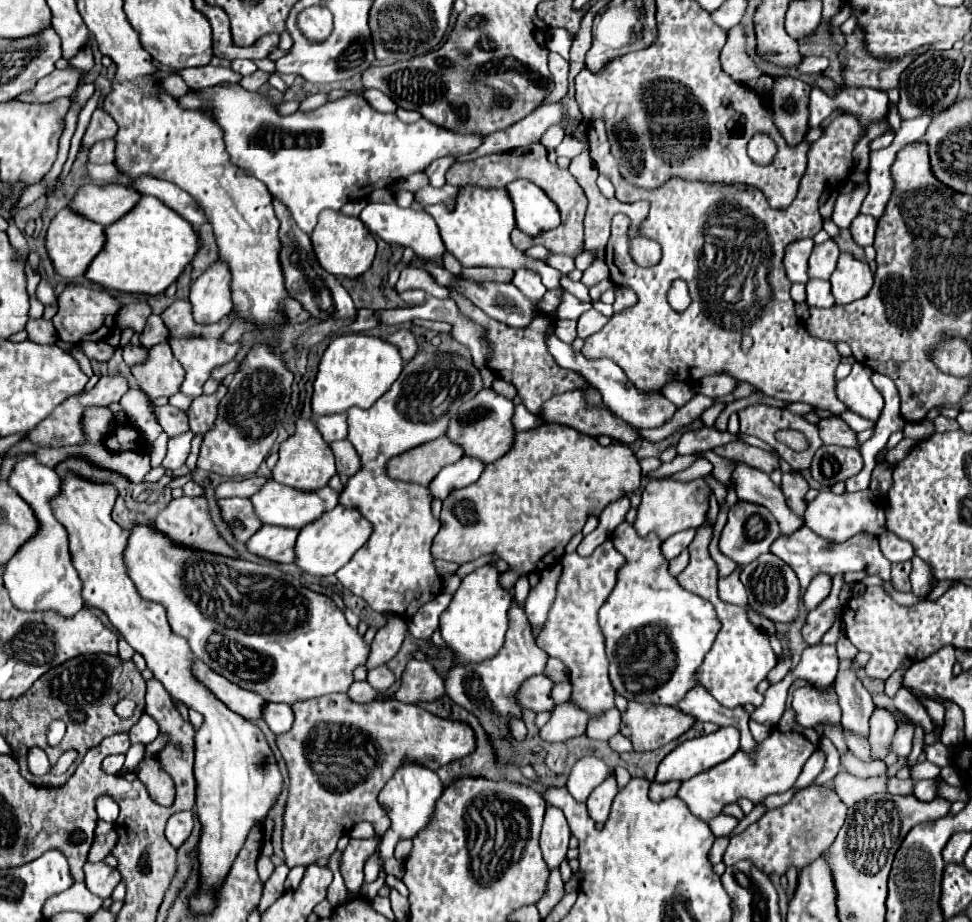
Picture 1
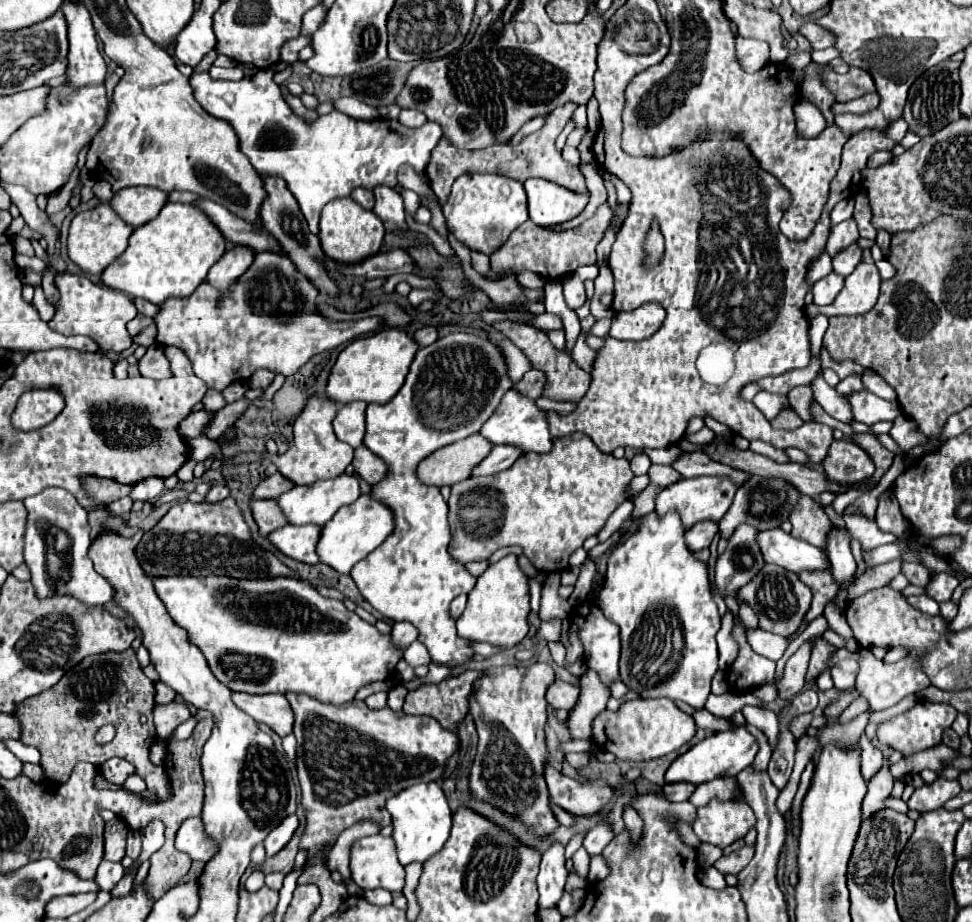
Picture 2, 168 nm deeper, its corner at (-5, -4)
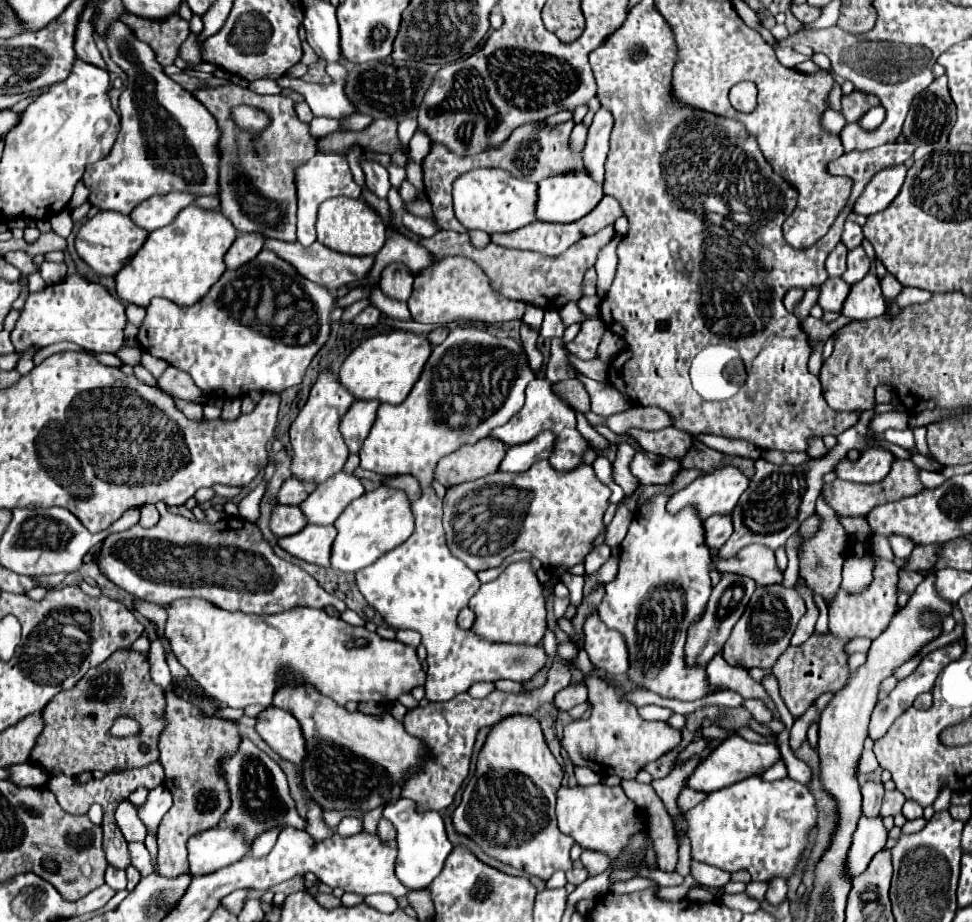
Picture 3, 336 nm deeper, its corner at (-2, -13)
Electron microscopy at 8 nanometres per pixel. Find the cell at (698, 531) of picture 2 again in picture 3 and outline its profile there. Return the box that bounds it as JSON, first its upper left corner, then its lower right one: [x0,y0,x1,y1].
[704,515,732,549]

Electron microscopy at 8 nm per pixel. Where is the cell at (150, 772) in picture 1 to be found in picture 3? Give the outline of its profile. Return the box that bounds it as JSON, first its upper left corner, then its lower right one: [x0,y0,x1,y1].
[30,651,164,775]

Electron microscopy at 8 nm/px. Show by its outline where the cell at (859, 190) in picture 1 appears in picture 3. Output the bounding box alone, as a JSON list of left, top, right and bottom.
[826,241,848,277]

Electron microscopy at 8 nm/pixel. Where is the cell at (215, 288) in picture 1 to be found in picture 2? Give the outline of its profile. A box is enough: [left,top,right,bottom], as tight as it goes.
[207,246,253,290]

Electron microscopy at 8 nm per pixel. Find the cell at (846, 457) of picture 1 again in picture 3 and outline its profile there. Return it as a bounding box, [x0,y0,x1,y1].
[836,449,894,483]

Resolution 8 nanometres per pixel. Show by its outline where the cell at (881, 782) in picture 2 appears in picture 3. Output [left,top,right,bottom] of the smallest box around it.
[846,815,888,877]

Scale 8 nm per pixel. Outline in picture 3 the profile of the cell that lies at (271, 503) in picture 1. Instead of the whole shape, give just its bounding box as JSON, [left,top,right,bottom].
[300,473,364,525]

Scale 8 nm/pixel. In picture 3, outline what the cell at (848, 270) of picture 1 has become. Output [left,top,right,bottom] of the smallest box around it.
[842,275,886,321]

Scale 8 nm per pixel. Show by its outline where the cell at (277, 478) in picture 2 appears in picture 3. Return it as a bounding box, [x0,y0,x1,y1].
[278,477,316,505]

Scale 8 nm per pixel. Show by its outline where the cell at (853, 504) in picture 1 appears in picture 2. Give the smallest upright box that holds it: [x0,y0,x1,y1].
[827,528,857,584]

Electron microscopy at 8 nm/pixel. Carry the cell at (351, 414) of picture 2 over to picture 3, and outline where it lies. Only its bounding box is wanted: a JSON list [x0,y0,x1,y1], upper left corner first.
[340,401,378,453]

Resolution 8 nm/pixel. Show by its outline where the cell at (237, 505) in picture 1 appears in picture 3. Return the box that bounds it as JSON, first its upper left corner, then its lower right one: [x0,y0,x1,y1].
[270,505,306,537]

